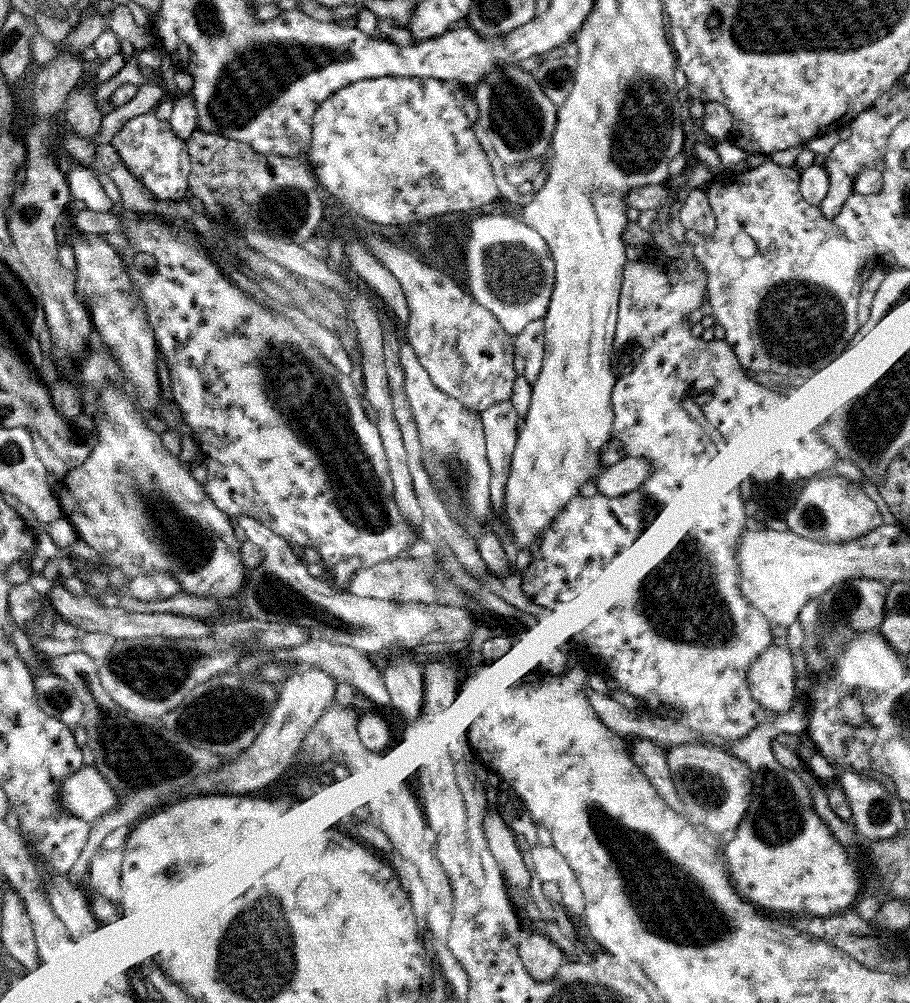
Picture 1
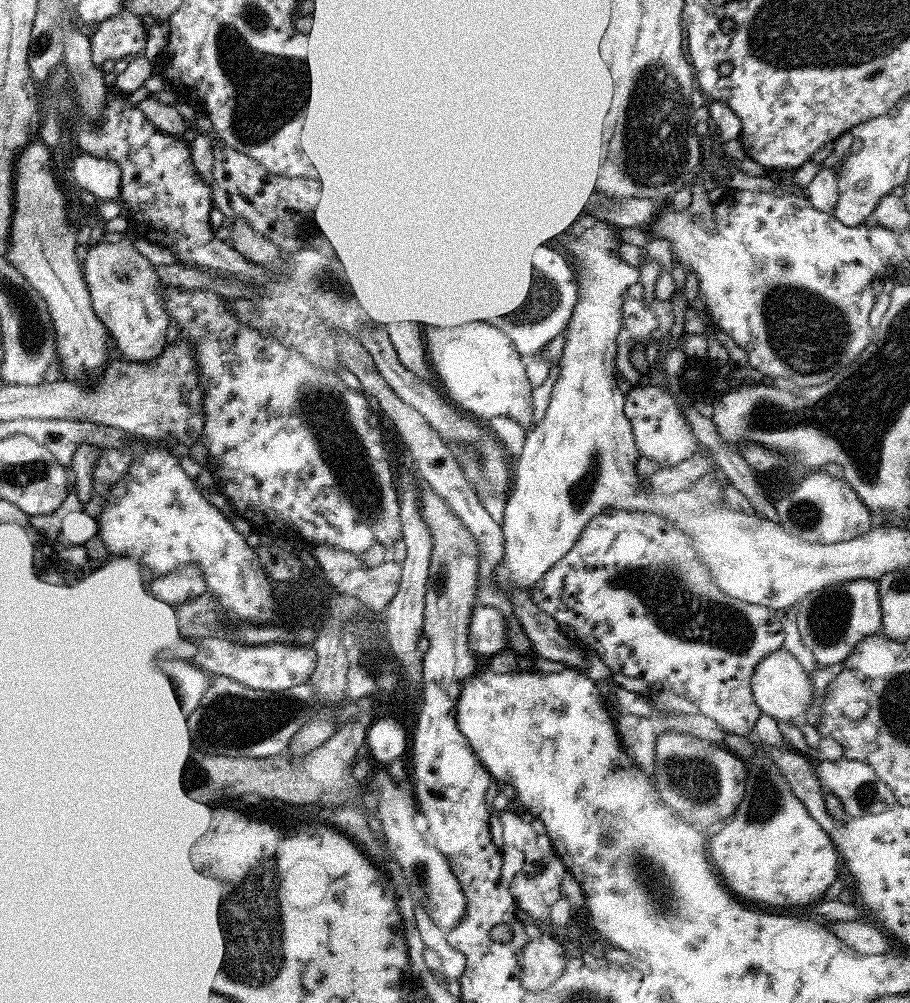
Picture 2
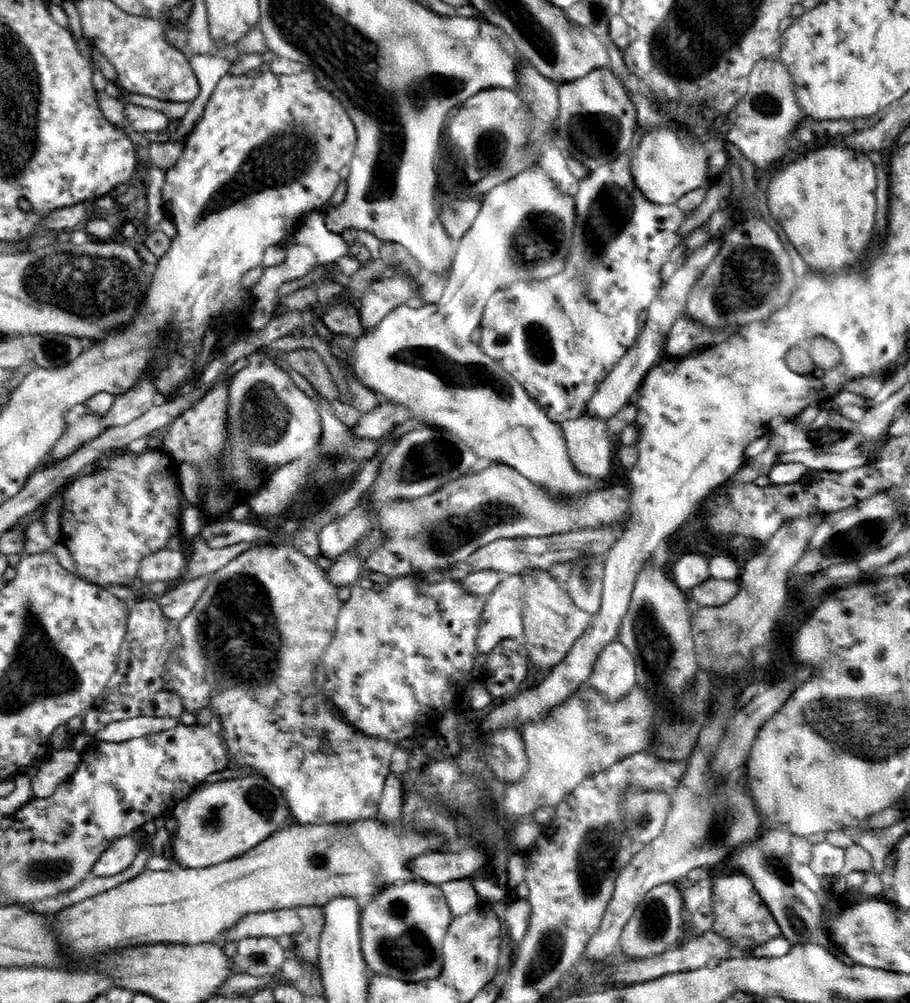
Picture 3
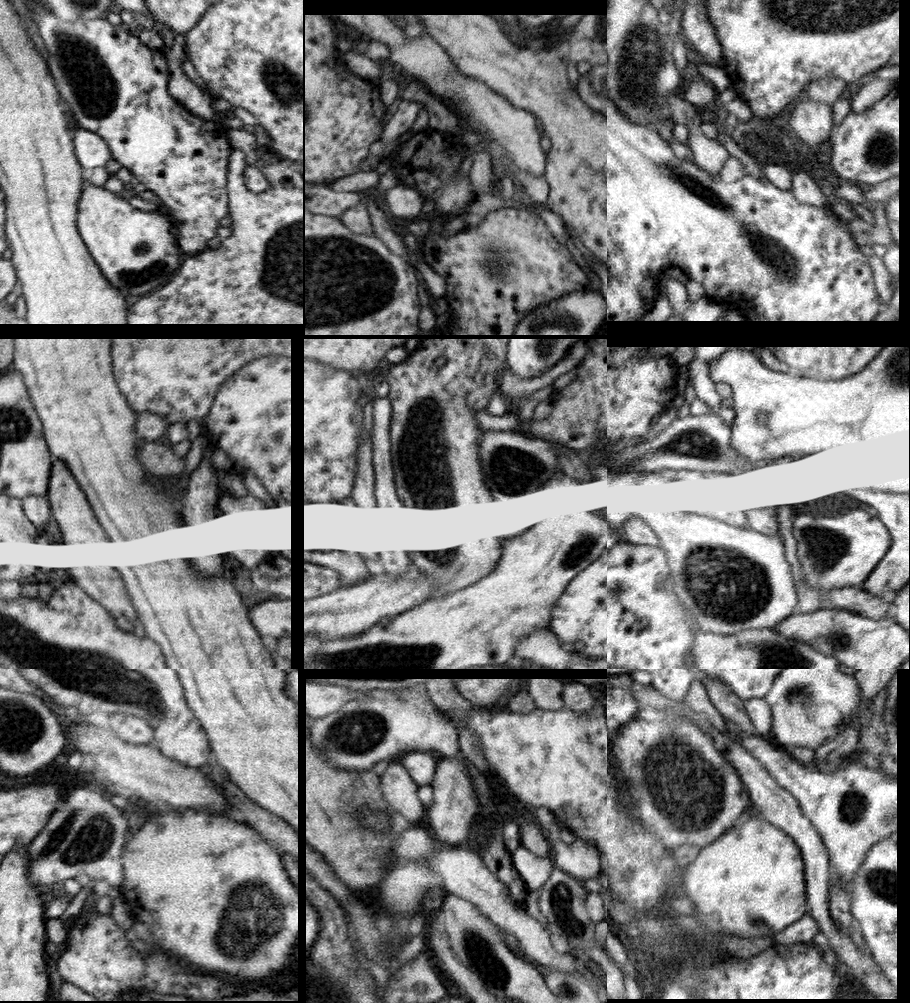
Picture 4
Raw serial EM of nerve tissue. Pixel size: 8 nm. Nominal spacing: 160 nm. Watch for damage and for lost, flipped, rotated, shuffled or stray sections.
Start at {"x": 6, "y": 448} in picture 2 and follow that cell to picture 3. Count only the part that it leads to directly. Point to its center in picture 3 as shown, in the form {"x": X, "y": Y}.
{"x": 402, "y": 933}

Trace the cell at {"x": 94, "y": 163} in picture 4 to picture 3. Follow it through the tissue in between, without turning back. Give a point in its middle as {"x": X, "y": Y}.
{"x": 120, "y": 854}

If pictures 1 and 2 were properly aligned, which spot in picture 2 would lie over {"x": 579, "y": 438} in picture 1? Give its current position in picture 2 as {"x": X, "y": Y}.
{"x": 587, "y": 448}

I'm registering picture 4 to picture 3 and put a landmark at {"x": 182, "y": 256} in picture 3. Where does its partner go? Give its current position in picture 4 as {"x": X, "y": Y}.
{"x": 674, "y": 181}

